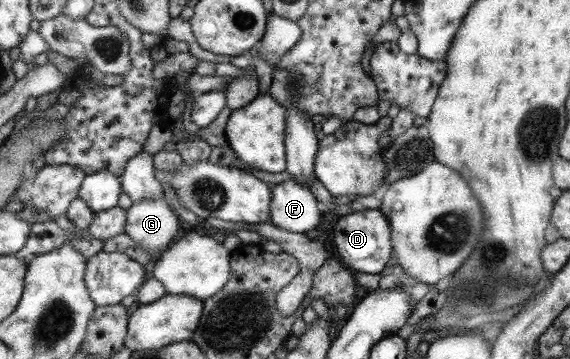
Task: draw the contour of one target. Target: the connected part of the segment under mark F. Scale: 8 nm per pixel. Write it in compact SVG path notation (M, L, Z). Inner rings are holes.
M293 180L273 186L269 221L292 233L318 229L325 215L314 194Z

